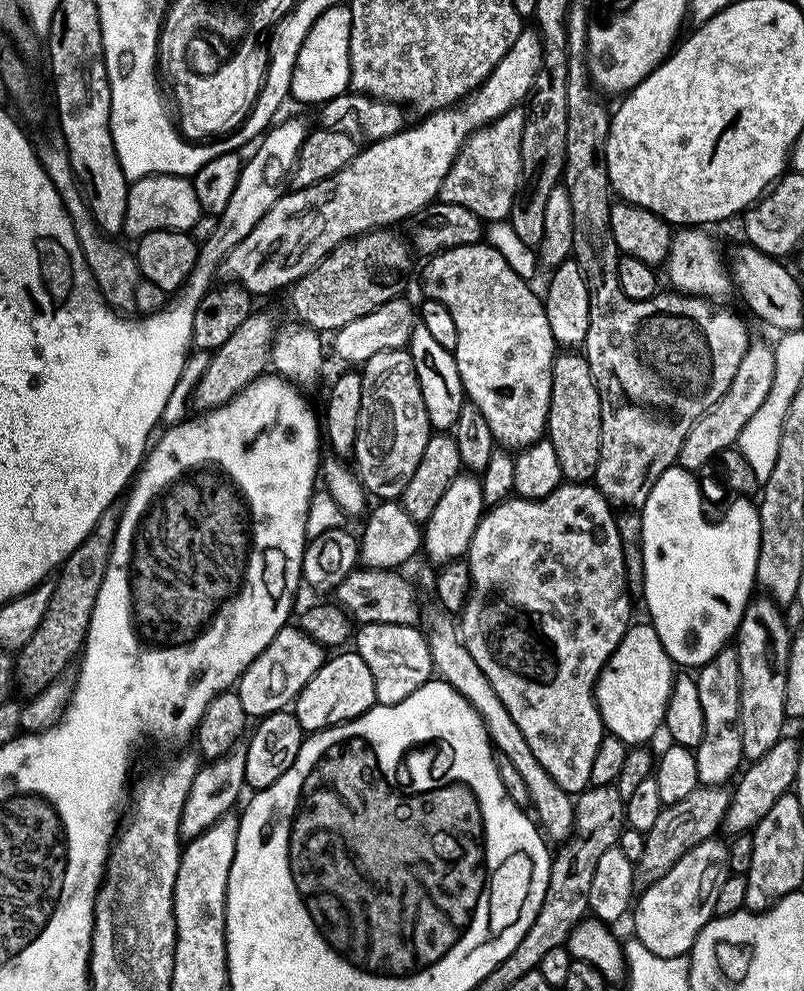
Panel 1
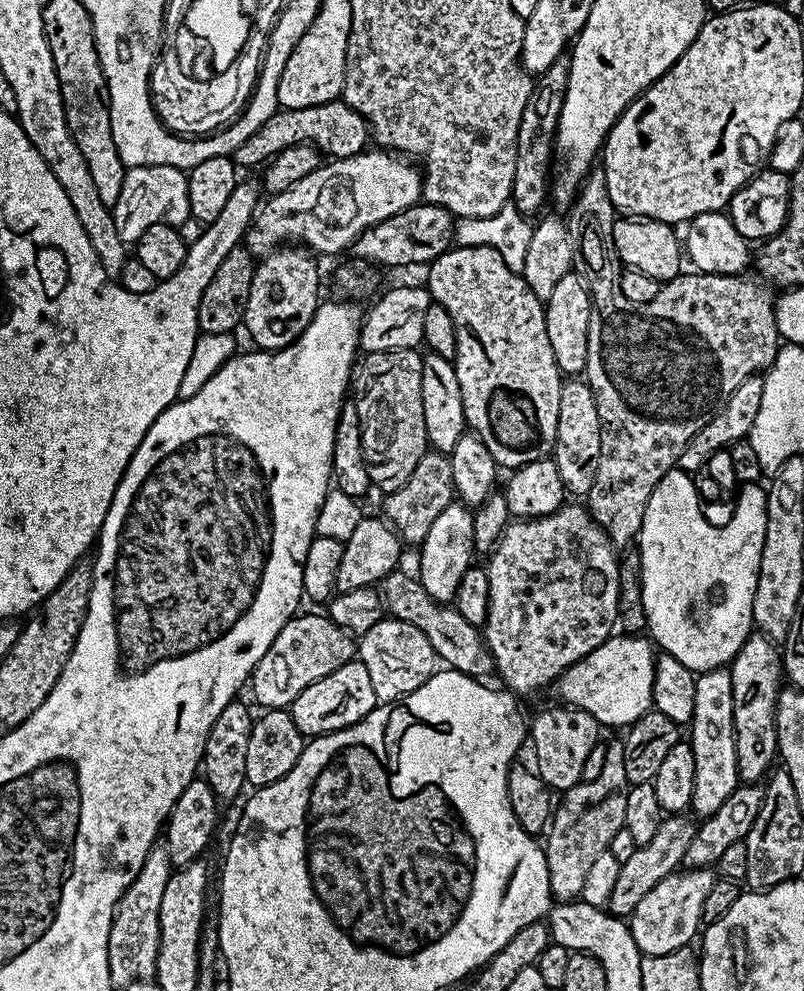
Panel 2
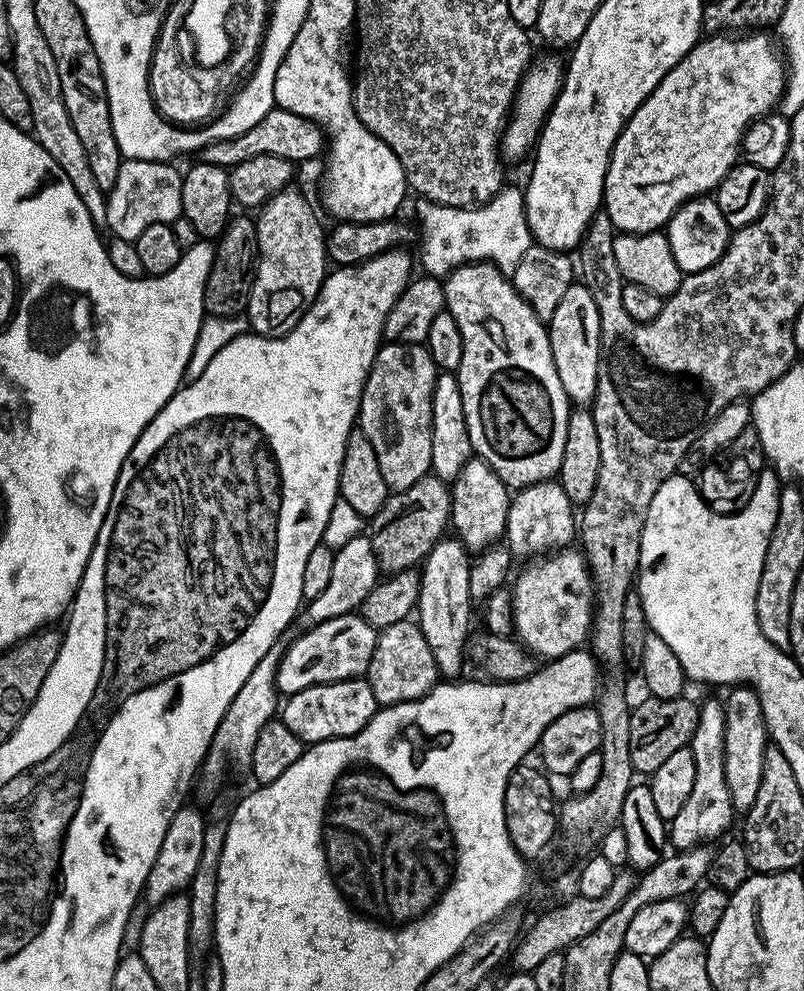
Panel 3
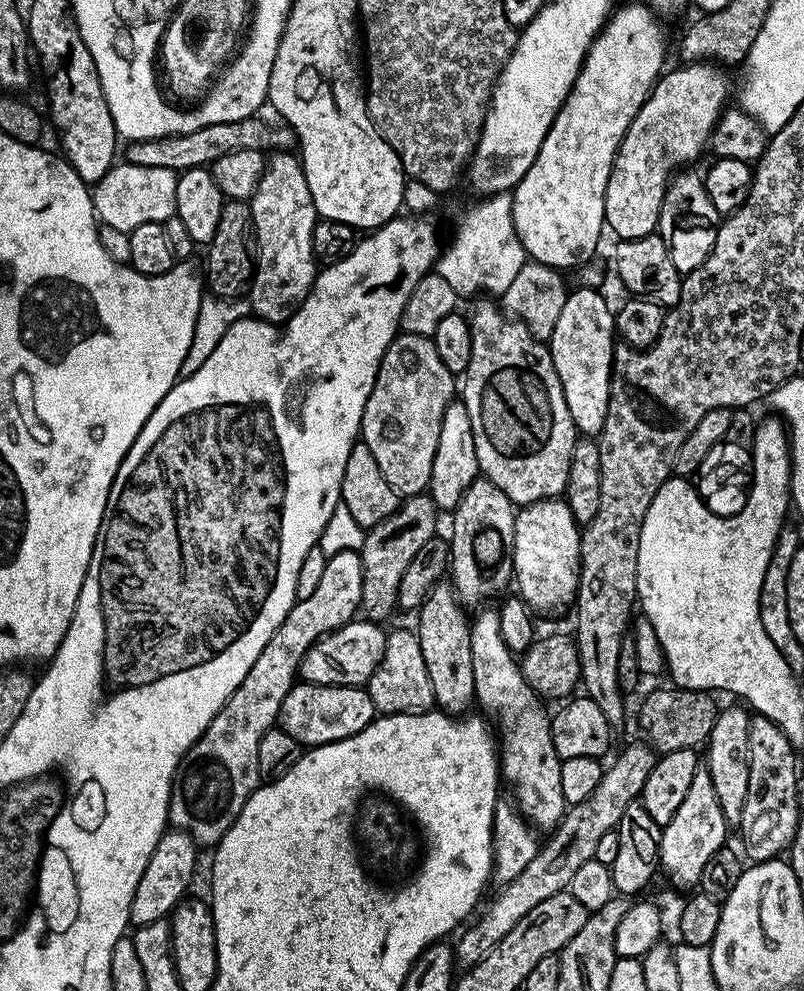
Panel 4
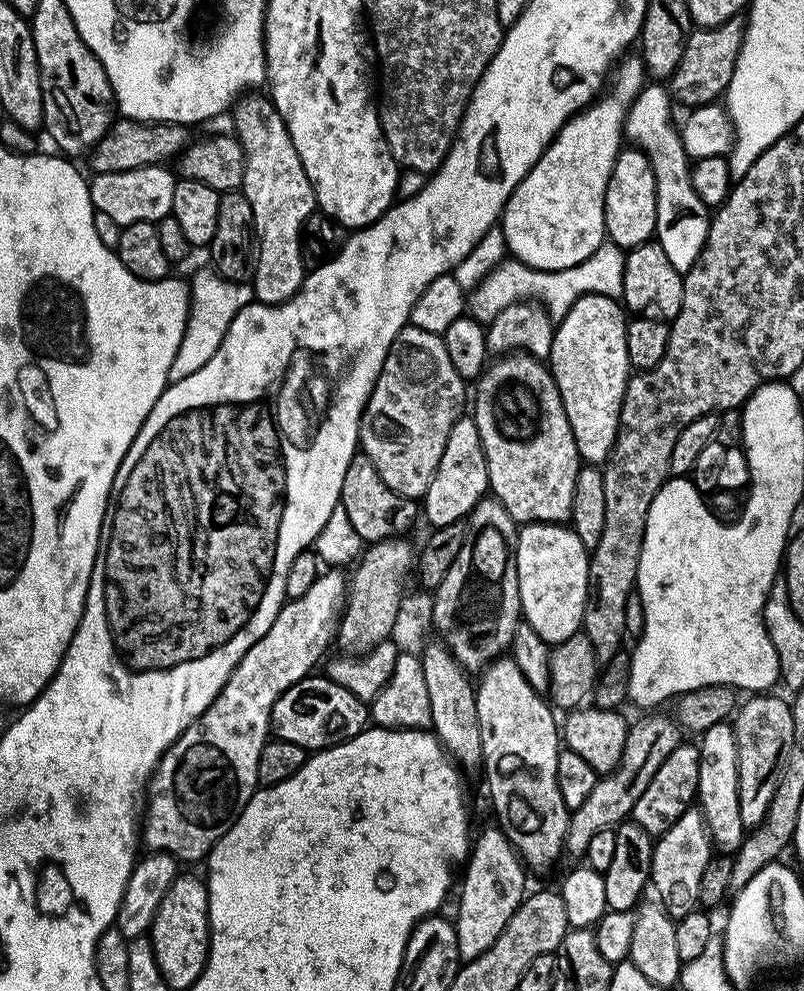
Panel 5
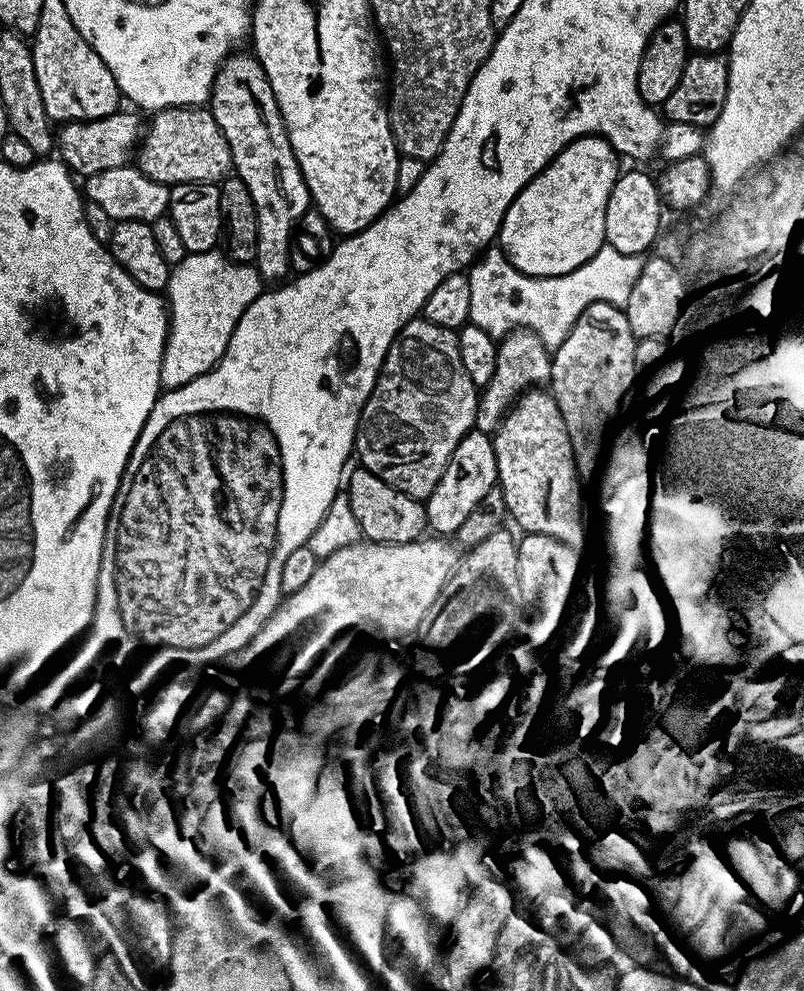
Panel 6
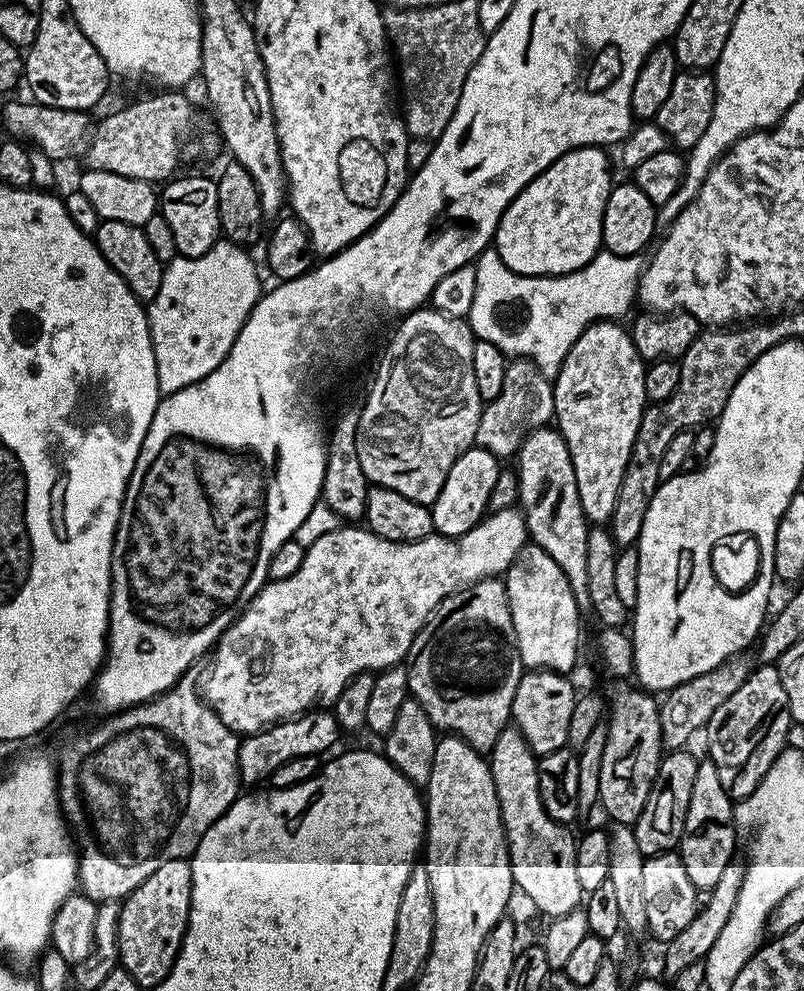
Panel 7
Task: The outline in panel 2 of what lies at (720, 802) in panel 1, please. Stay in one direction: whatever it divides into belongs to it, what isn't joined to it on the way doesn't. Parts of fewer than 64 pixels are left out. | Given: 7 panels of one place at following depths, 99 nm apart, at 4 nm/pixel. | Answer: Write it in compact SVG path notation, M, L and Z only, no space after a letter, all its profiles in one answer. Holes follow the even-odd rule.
M684 814L665 815L660 821L658 830L654 830L654 838L650 838L650 842L639 845L634 850L634 854L630 854L629 860L620 865L618 882L615 883L606 905L611 915L621 918L631 917L638 902L642 902L642 898L646 898L646 894L650 894L650 890L654 890L654 886L662 882L662 878L672 875L684 864L684 855L690 848L690 842L694 842L698 827L695 819L692 821L687 820L688 818Z

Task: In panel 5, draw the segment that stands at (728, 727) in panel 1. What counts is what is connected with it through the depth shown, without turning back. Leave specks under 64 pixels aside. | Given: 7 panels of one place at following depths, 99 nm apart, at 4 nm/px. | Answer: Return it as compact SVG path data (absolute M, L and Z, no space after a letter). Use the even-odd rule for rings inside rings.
M689 810L666 830L664 836L655 841L652 850L651 887L656 887L659 903L673 921L681 920L686 914L697 911L699 905L699 887L702 872L708 860L714 855L714 845L708 835L704 816L698 810Z

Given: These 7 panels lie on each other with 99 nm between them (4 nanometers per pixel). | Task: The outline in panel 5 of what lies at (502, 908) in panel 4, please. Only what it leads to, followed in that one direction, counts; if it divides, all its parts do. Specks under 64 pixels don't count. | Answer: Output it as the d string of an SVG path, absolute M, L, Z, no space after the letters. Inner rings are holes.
M644 714L641 720L632 720L628 733L626 734L626 746L622 750L622 758L618 762L616 769L607 773L603 778L597 779L594 790L590 790L586 802L582 802L582 806L571 809L568 818L568 833L564 839L564 851L570 857L583 857L587 853L590 841L594 839L594 834L599 834L607 828L615 829L617 826L625 823L631 817L634 810L634 802L638 802L638 798L642 798L642 793L646 791L646 786L650 786L650 778L654 778L654 773L658 770L658 766L662 766L662 762L666 762L670 750L674 750L682 743L682 729L671 715L668 716L652 716L656 714Z

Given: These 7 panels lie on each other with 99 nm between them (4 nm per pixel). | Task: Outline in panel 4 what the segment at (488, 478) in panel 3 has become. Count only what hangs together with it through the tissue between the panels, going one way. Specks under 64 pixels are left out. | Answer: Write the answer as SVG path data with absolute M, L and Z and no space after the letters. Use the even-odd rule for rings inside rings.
M477 478L469 486L451 513L450 584L456 599L465 609L479 609L488 602L483 600L496 595L499 597L505 591L503 588L513 583L512 551L516 514L517 509L510 502L510 498L506 498L506 494L502 494L502 490L494 486L494 482L483 478Z

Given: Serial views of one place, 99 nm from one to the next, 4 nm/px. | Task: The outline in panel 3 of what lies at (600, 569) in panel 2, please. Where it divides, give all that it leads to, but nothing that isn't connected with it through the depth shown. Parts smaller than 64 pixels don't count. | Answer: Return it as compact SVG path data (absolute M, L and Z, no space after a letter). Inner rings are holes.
M572 546L529 564L532 565L521 570L516 585L510 588L514 636L533 657L556 660L562 654L577 651L578 646L583 645L580 643L589 639L592 611L596 609L592 572L583 551Z

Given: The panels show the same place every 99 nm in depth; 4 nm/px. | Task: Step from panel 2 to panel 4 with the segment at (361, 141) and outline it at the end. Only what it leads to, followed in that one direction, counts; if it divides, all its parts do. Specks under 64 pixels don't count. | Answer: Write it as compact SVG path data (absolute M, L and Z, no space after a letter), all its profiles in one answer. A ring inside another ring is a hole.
M259 115L247 116L238 122L214 122L214 126L202 126L202 130L194 130L190 134L133 140L127 145L128 149L125 152L123 149L122 156L127 163L134 166L154 166L157 170L170 170L179 174L191 168L208 168L218 158L222 158L222 154L234 154L234 150L292 150L297 147L296 135L291 128L287 126L271 128L266 121L260 119Z

